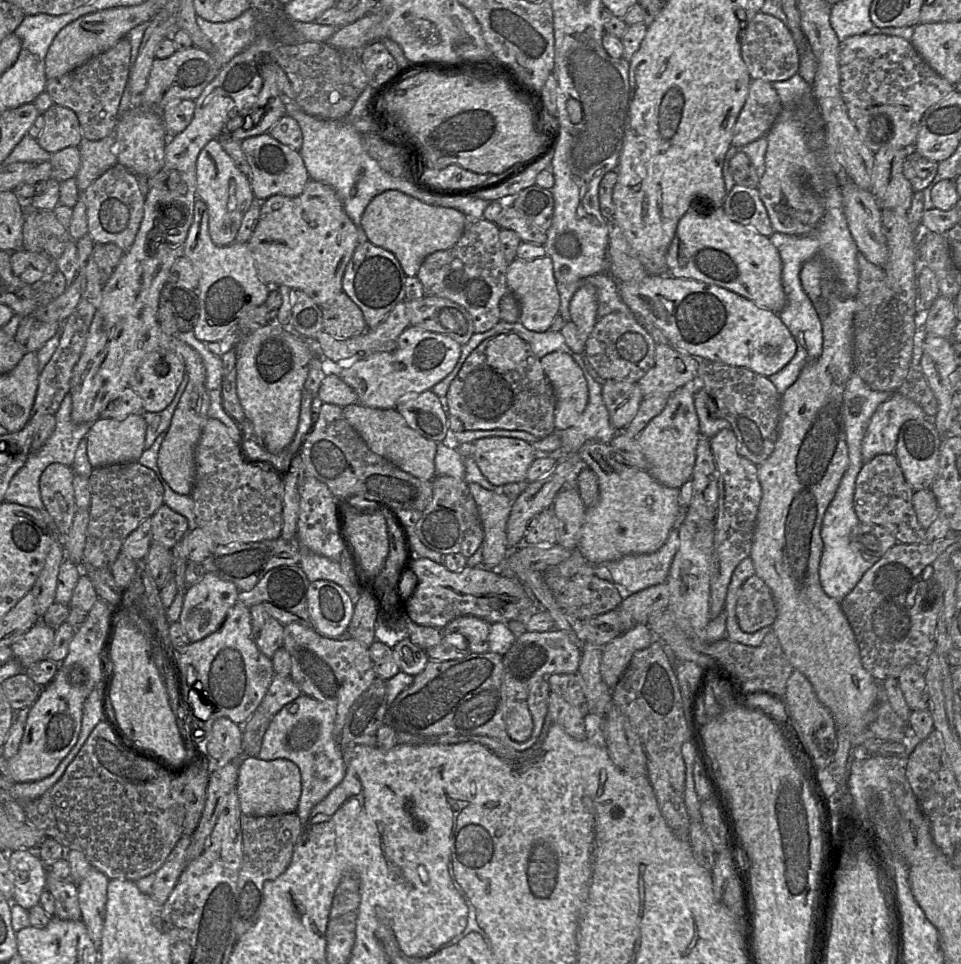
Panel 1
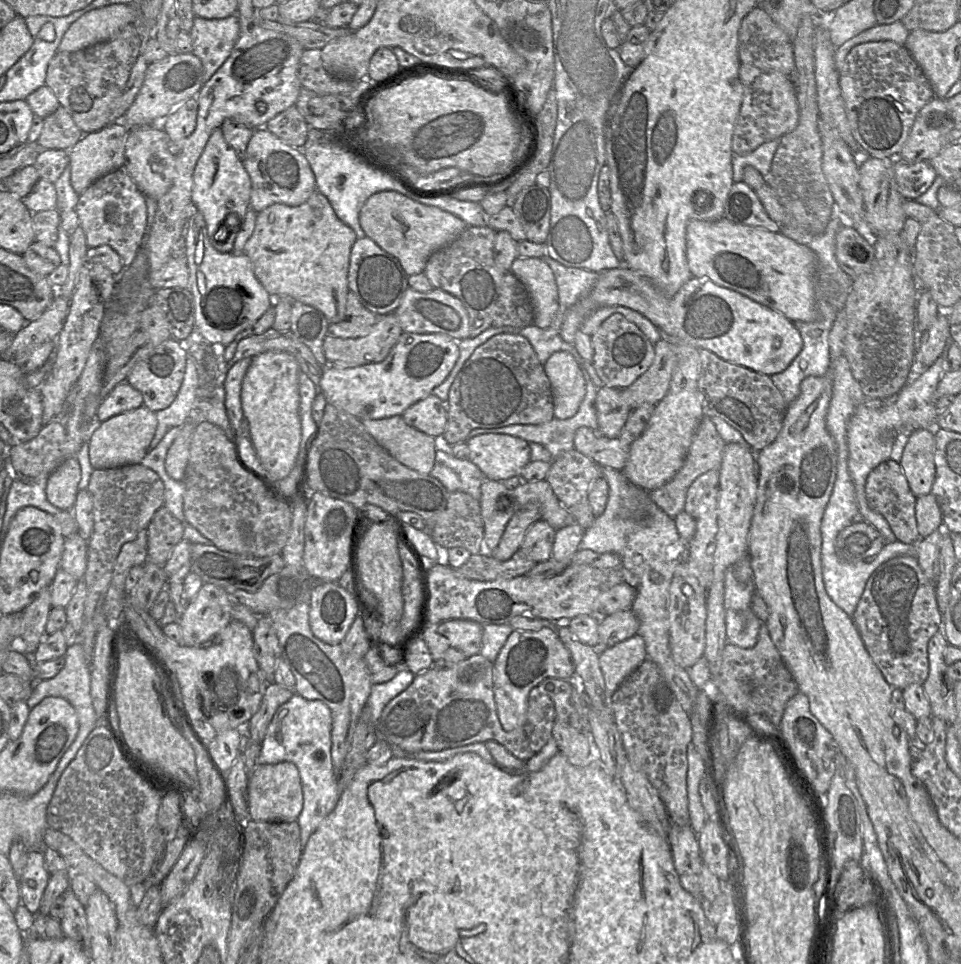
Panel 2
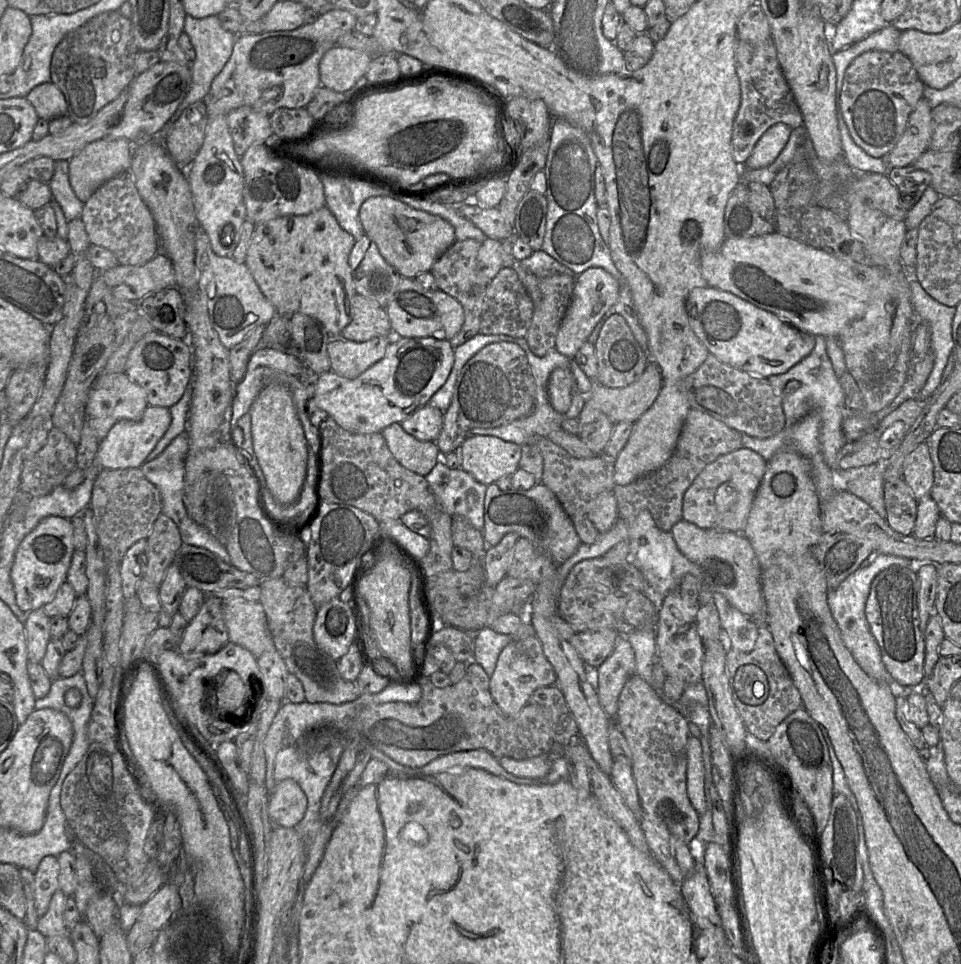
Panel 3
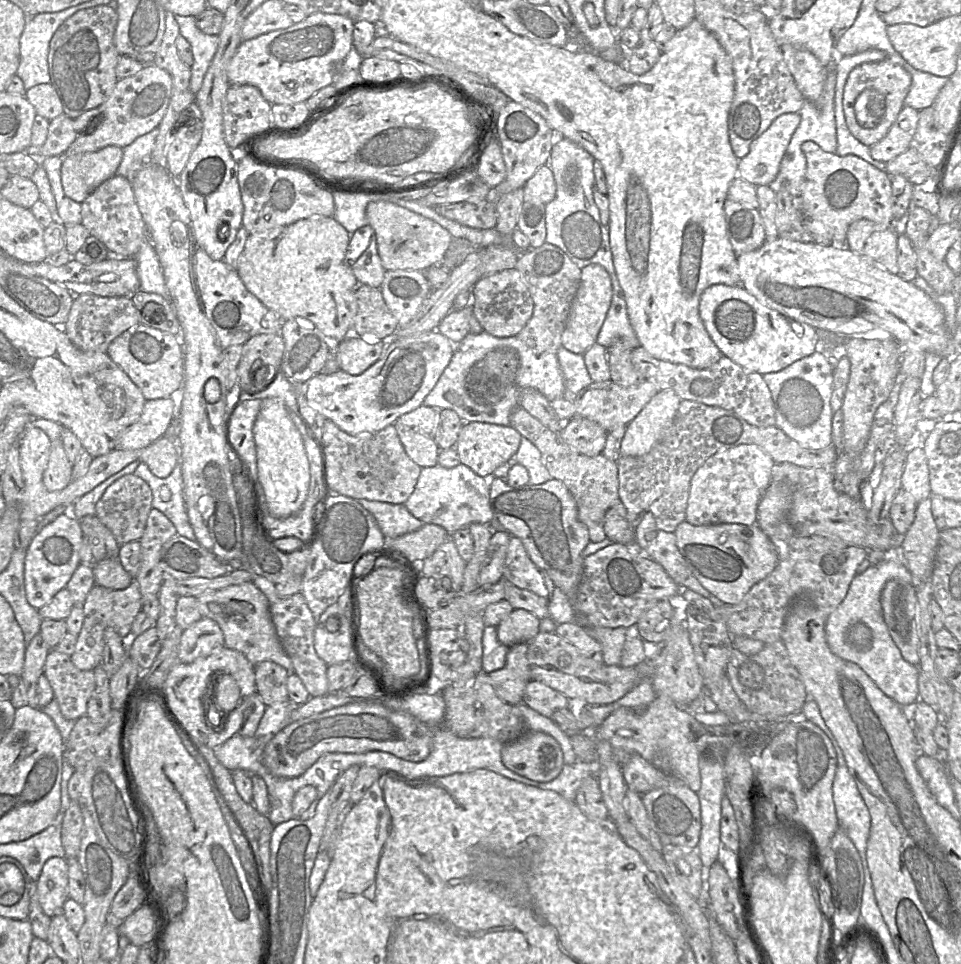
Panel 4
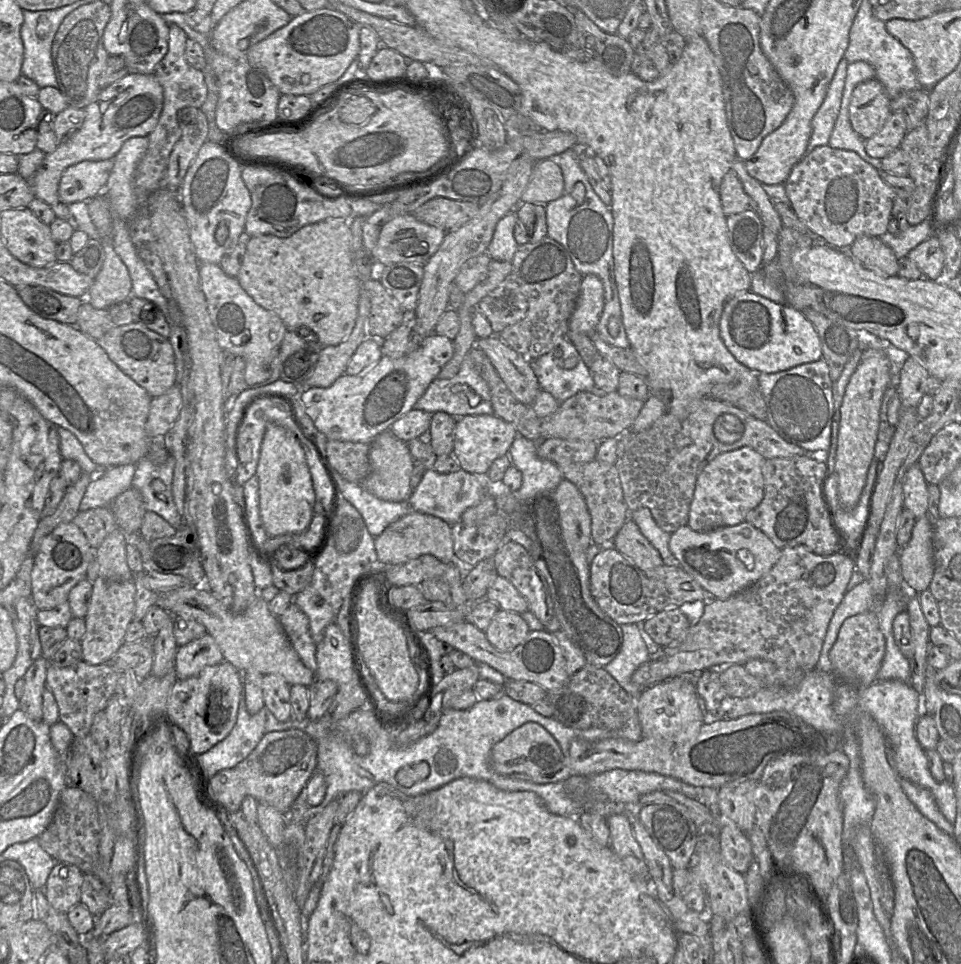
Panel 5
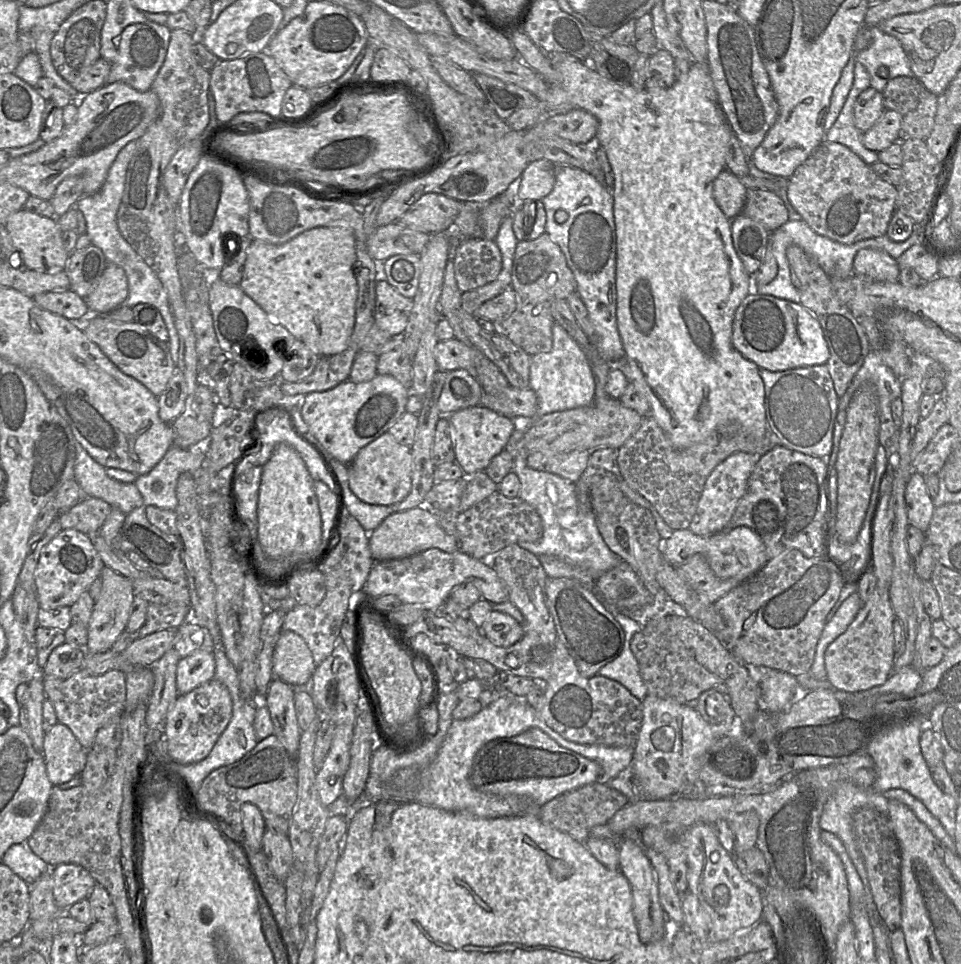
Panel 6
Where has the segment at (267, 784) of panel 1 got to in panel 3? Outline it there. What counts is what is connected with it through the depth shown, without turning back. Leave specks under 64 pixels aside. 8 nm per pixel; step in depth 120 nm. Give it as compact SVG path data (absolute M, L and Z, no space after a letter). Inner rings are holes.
M292 779L276 784L268 801L268 815L275 826L295 828L303 819L308 806L307 796Z

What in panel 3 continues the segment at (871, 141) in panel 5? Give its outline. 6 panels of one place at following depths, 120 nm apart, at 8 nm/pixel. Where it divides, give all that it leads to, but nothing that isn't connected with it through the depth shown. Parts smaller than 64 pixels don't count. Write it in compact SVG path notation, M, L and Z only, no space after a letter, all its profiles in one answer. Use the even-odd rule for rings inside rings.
M921 98L910 114L905 130L895 147L883 161L890 167L907 167L930 148L932 137L932 108Z

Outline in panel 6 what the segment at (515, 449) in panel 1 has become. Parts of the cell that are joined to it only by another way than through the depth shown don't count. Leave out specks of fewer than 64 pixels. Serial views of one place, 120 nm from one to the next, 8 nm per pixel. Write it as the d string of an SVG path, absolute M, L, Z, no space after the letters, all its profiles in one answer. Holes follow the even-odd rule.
M482 405L468 407L452 413L448 417L454 435L455 462L465 476L485 471L491 460L507 448L507 443L518 421L501 415Z

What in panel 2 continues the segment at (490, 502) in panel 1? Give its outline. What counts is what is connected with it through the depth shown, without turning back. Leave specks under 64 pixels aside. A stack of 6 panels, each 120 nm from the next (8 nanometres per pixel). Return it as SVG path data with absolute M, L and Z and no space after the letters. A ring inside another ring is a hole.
M485 479L481 485L481 497L479 500L481 516L484 523L484 552L491 554L498 546L505 531L506 525L512 516L529 503L538 506L541 519L545 520L555 530L569 526L575 522L573 516L561 505L554 495L551 486L546 480L538 482L522 482L514 489L507 489L502 482Z

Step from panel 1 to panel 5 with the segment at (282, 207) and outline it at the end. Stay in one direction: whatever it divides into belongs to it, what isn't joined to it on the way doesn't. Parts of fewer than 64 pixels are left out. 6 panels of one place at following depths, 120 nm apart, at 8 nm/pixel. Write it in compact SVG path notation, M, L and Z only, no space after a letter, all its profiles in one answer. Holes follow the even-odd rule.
M327 218L305 225L286 238L274 235L251 236L237 280L258 305L276 314L287 330L306 326L314 332L323 347L342 343L354 328L360 297L360 281L351 254L349 220Z

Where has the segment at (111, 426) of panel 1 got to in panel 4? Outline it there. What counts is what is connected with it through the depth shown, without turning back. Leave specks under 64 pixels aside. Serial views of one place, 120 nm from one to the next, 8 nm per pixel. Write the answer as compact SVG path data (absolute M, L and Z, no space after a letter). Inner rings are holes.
M171 397L146 400L140 419L122 433L116 449L136 450L155 442L166 434L173 420L173 411Z

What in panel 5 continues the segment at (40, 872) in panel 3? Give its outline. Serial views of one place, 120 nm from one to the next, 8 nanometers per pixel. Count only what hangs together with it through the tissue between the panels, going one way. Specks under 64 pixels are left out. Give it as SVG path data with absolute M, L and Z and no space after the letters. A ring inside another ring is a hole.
M58 862L49 873L44 895L54 909L67 913L80 903L83 879L84 873L78 867Z

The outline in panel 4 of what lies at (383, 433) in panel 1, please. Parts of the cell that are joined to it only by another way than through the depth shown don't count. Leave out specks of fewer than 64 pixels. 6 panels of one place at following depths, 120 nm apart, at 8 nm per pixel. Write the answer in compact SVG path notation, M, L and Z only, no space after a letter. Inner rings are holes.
M399 423L393 424L410 459L421 468L438 465L440 448L432 438L410 431Z

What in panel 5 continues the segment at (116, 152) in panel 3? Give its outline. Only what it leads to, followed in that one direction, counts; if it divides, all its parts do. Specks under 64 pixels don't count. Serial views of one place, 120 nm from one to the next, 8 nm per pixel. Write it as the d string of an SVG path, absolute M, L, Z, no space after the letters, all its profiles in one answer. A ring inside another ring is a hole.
M111 158L82 161L67 167L58 184L59 200L66 205L91 200L105 189L113 165L114 158Z

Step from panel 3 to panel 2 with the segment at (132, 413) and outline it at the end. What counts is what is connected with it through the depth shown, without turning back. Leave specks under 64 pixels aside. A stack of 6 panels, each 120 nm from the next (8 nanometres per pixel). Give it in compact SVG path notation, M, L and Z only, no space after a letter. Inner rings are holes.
M127 381L116 385L102 400L97 409L97 419L104 422L109 418L143 405L142 394Z

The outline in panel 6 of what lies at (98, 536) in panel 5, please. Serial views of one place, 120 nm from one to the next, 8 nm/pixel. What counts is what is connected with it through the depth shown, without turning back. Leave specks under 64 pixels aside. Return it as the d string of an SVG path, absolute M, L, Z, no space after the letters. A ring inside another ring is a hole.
M83 496L71 509L60 513L62 530L75 529L86 535L99 533L112 507L100 498Z

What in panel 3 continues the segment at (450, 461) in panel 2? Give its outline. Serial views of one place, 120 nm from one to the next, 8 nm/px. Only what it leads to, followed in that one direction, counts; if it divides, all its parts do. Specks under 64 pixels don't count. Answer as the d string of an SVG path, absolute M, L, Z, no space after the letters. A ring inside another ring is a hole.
M443 461L437 462L425 478L445 512L461 516L483 531L488 485L478 482L462 468L447 467Z

